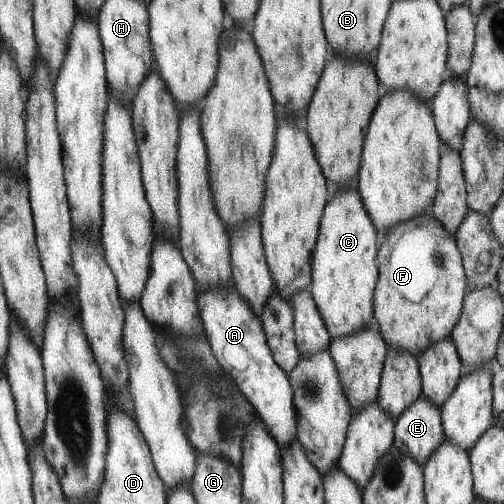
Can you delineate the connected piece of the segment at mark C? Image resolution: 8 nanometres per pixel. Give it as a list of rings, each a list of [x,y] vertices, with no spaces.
[[[354,185],[331,189],[311,254],[308,289],[330,338],[349,335],[373,323],[372,297],[379,276],[376,248],[377,231]]]

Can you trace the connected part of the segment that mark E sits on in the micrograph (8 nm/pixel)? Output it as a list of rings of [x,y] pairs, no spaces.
[[[422,394],[395,418],[392,446],[420,465],[444,438],[440,408]]]

